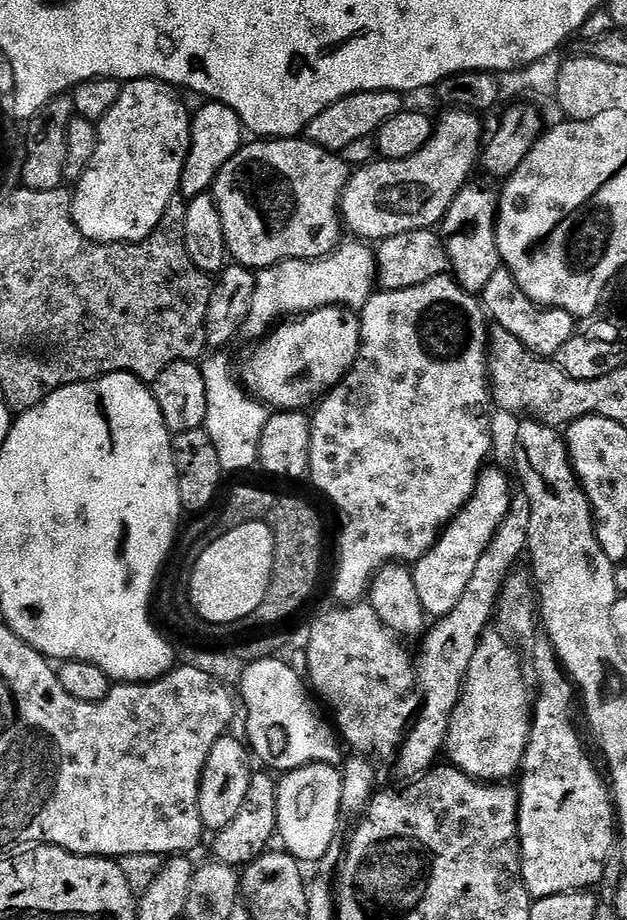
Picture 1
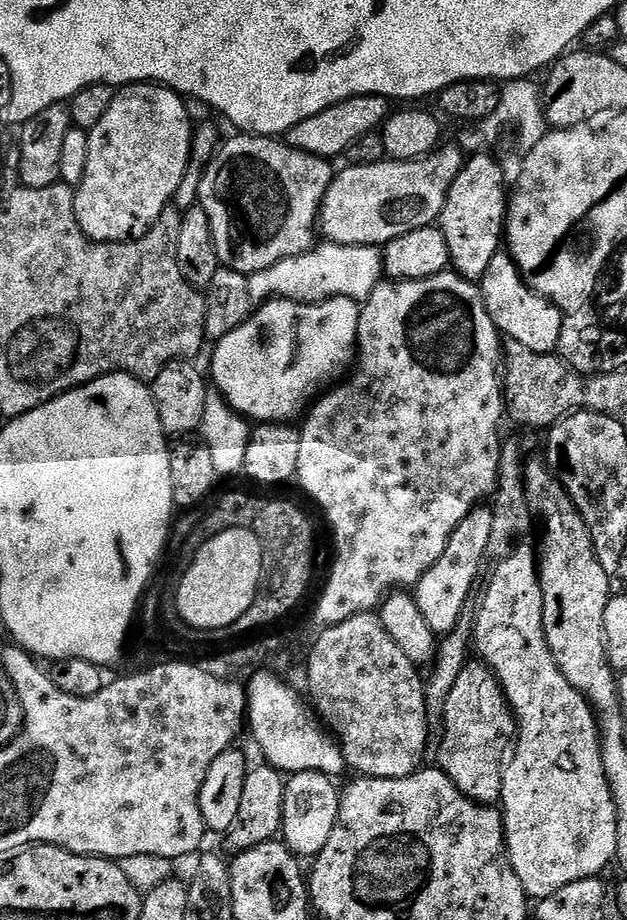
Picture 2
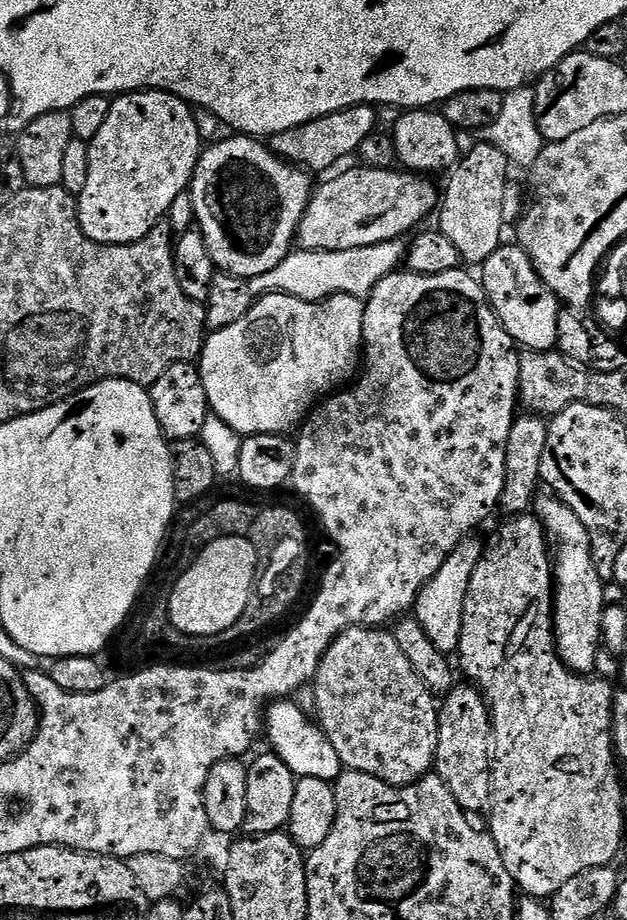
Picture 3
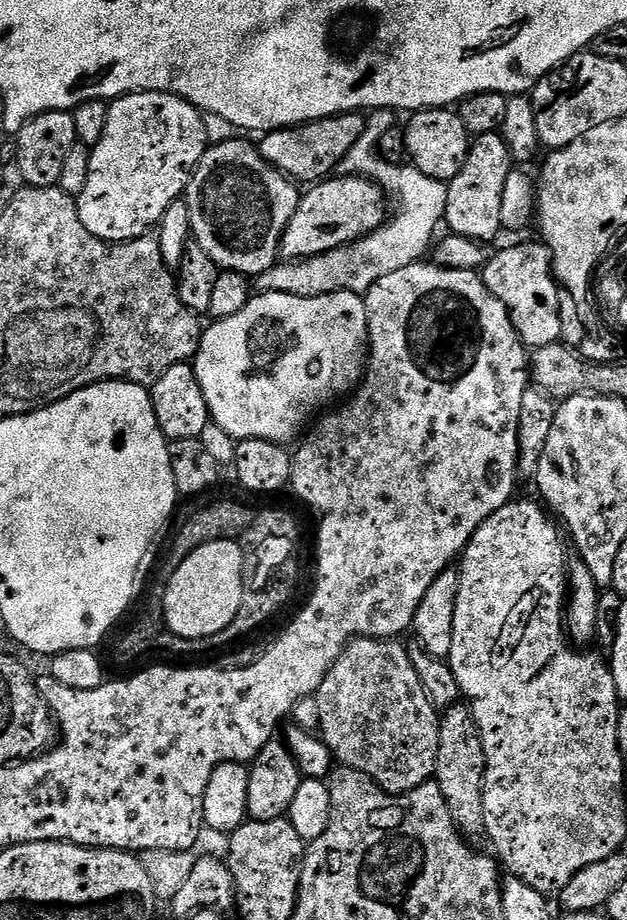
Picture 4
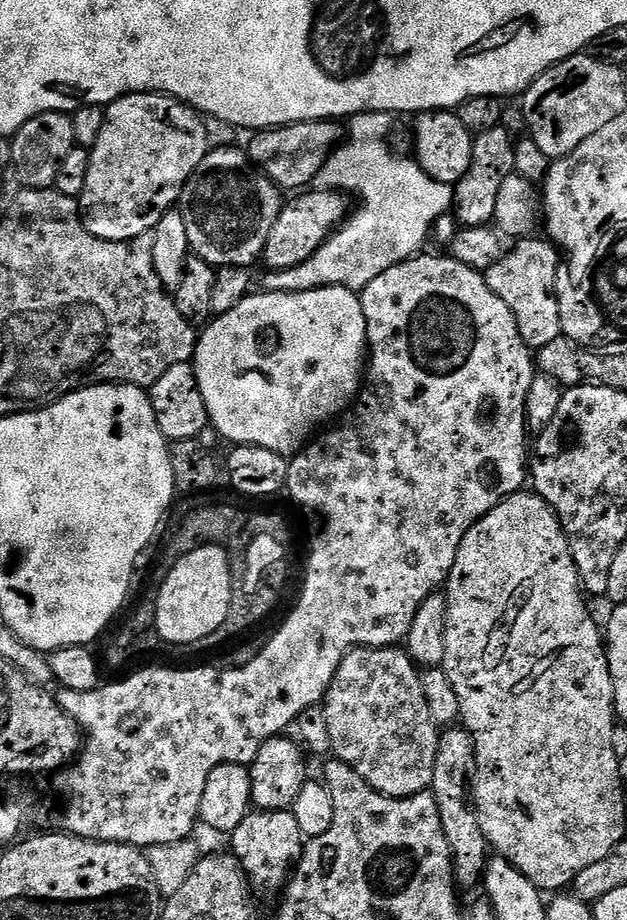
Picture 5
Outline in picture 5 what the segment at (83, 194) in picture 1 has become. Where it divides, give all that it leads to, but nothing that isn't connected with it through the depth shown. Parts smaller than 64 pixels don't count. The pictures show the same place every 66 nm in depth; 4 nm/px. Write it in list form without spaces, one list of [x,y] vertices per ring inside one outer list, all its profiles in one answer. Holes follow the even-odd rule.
[[[131,92],[129,96],[123,96],[107,105],[104,113],[104,125],[102,134],[98,134],[98,142],[90,150],[90,170],[86,174],[86,190],[78,198],[84,225],[94,234],[103,240],[132,240],[136,236],[147,236],[156,227],[167,212],[173,211],[177,207],[178,201],[184,195],[184,187],[188,185],[188,179],[198,170],[198,166],[208,157],[210,143],[208,144],[208,128],[205,117],[197,112],[195,108],[188,107],[181,100],[176,100],[172,96],[166,96],[158,92]]]

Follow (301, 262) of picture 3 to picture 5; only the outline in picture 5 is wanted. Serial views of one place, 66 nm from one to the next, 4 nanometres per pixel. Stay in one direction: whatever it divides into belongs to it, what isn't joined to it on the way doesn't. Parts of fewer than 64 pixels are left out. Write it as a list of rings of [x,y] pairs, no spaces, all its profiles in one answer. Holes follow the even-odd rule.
[[[361,112],[358,116],[351,117],[349,128],[346,128],[346,140],[347,142],[341,143],[333,152],[332,157],[326,162],[326,166],[322,166],[320,175],[318,177],[318,184],[321,189],[324,190],[339,190],[345,194],[353,194],[357,192],[361,196],[360,209],[353,211],[349,215],[348,219],[340,225],[339,228],[333,232],[332,237],[325,242],[321,248],[308,259],[305,264],[300,264],[296,268],[291,268],[285,272],[273,272],[267,273],[268,277],[265,278],[263,287],[269,292],[305,292],[306,290],[314,290],[315,288],[350,288],[353,290],[362,290],[370,282],[374,282],[374,278],[378,278],[378,274],[386,274],[386,270],[390,270],[394,266],[398,266],[403,260],[411,260],[413,256],[417,255],[421,251],[420,248],[427,242],[428,238],[433,235],[433,228],[436,224],[436,220],[443,216],[449,215],[454,208],[454,188],[451,184],[443,184],[438,182],[434,178],[430,178],[430,174],[426,174],[426,170],[422,170],[420,165],[416,163],[415,159],[405,158],[403,156],[396,155],[392,151],[392,147],[388,145],[388,136],[392,133],[392,125],[394,123],[393,113],[390,112]]]

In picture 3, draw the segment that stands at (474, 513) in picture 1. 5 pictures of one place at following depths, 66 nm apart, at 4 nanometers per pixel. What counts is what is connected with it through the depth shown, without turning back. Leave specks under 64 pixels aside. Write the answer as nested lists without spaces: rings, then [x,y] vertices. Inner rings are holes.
[[[466,538],[453,550],[450,558],[442,562],[442,570],[434,574],[424,583],[424,589],[418,594],[414,617],[422,629],[434,642],[434,646],[445,654],[452,654],[459,649],[462,638],[462,614],[466,610],[466,594],[470,590],[470,578],[474,578],[474,570],[478,562],[486,554],[485,545],[479,544],[476,538]]]

